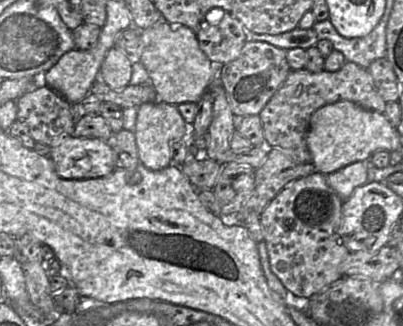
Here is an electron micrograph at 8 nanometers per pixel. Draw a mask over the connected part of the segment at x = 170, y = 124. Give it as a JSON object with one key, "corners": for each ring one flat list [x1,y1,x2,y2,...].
{"corners":[[157,100,139,106,134,128,139,162,152,171,158,171,169,166,173,147,188,137,189,126,175,105]]}

